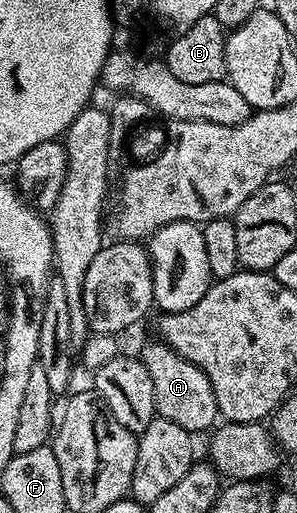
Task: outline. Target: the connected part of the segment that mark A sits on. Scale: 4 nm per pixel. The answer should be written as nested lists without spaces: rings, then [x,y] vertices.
[[[152,339],[139,350],[141,362],[147,367],[147,375],[151,375],[151,387],[155,387],[155,407],[157,416],[171,419],[171,423],[179,423],[191,435],[198,435],[206,429],[212,430],[219,421],[219,410],[213,384],[207,375],[195,363],[183,359],[160,339]]]

